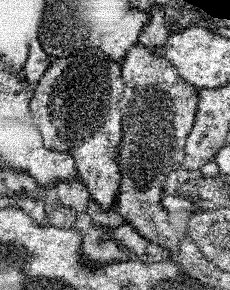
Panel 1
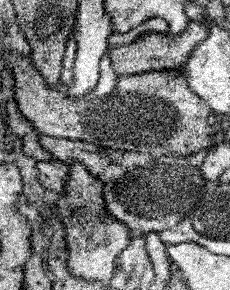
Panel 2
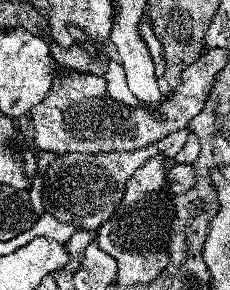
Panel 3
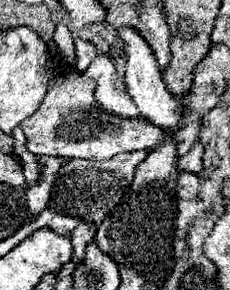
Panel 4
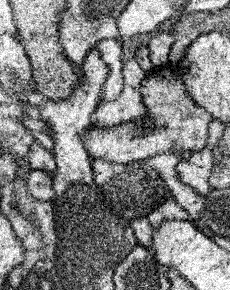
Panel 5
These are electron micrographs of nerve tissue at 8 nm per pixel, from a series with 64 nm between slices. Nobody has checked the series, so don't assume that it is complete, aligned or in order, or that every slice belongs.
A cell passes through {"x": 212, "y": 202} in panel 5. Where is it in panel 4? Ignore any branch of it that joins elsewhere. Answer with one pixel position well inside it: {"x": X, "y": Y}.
{"x": 3, "y": 212}

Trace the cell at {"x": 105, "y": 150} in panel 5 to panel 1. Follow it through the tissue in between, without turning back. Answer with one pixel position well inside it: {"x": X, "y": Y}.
{"x": 158, "y": 110}

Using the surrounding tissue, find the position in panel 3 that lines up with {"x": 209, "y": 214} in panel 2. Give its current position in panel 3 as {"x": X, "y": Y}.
{"x": 22, "y": 215}

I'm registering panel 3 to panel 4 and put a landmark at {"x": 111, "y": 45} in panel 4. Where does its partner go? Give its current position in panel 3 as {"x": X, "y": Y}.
{"x": 110, "y": 49}

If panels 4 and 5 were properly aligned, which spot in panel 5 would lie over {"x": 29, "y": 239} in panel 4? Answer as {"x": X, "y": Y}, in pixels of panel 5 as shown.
{"x": 194, "y": 235}

